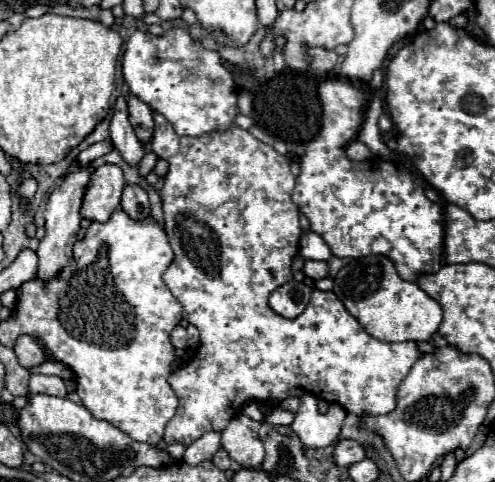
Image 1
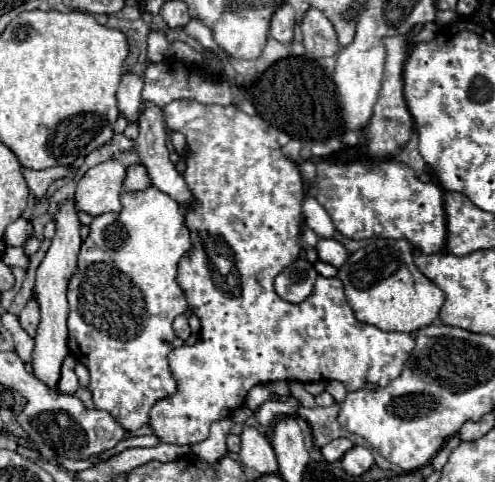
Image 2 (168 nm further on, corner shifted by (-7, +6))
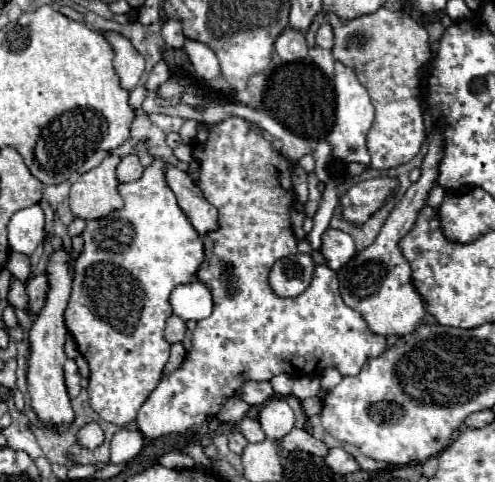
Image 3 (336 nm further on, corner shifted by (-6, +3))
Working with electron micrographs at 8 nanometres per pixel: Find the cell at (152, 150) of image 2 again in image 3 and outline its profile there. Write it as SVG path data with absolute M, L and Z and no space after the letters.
M166 165L164 175L166 175L168 187L176 195L176 201L178 201L180 209L190 219L194 229L200 235L206 235L208 231L214 231L218 227L218 223L216 223L218 209L214 209L214 205L210 205L202 197L202 191L196 187L196 183L184 171L180 171L176 165Z

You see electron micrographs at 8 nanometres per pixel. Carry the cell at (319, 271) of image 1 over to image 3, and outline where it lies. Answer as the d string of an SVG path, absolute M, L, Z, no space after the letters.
M326 229L322 235L322 255L326 259L326 265L334 271L338 271L348 259L354 257L354 241L348 233Z

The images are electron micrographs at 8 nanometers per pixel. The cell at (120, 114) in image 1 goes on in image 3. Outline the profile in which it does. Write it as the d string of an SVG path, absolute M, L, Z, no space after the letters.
M104 33L104 37L110 41L110 45L114 47L114 53L116 53L114 55L114 69L120 77L120 87L126 91L132 91L144 73L144 57L122 35Z

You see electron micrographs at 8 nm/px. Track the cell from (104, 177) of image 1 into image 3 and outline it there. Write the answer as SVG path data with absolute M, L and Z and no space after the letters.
M108 155L98 167L82 173L70 189L70 209L80 219L102 219L112 211L122 209L122 197L118 195L116 167L120 157Z

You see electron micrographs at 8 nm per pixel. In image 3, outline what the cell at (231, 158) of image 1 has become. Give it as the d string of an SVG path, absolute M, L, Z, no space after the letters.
M228 117L224 121L218 121L218 123L204 123L204 121L198 121L198 133L196 133L196 139L192 143L192 155L194 159L200 163L200 173L198 173L198 187L200 191L204 193L206 201L210 205L214 205L218 209L218 229L206 233L202 239L204 239L204 263L206 263L206 271L204 271L204 263L200 267L200 271L196 273L196 279L202 281L208 291L212 293L212 301L214 301L214 309L212 309L212 315L208 319L202 319L198 321L198 327L194 329L192 333L192 349L186 353L184 361L180 363L180 367L176 371L172 371L170 375L164 375L158 383L158 387L150 393L150 397L144 401L144 405L140 407L138 411L138 417L136 417L136 423L138 423L138 429L140 433L146 437L146 439L158 439L158 437L164 437L164 435L184 435L184 437L198 437L200 435L200 427L206 425L212 417L218 415L222 403L230 397L236 395L236 391L248 383L248 381L270 381L274 375L280 375L280 373L288 373L288 375L294 375L294 377L320 377L324 373L324 369L328 367L336 367L344 377L346 375L358 375L360 369L364 367L364 363L372 357L380 357L388 345L386 345L386 337L384 335L376 335L368 329L366 321L360 317L360 313L356 313L354 309L350 309L344 301L339 289L339 281L335 271L332 271L330 267L325 264L316 265L313 272L313 277L310 285L304 291L295 298L282 298L278 295L274 295L274 291L270 289L270 283L268 283L268 275L270 275L270 269L272 265L282 259L282 257L288 257L298 252L297 239L294 237L294 231L292 231L292 223L290 223L290 213L292 213L292 207L294 207L294 185L292 185L292 165L282 157L280 151L276 151L272 147L270 141L266 141L262 137L260 131L256 131L252 127L252 123L248 123L246 119L242 117Z

